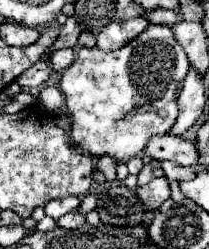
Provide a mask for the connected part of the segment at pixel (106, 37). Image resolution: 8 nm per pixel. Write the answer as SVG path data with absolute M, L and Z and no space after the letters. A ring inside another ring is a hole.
M143 17L129 19L129 21L113 21L97 33L97 47L103 51L121 49L125 43L135 39L147 25L149 23Z

